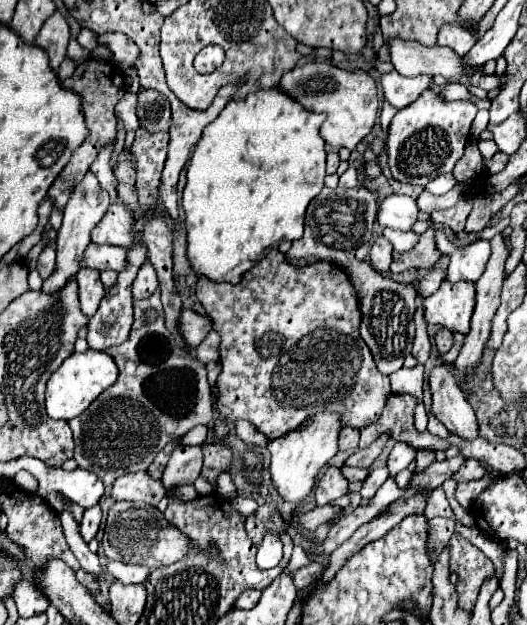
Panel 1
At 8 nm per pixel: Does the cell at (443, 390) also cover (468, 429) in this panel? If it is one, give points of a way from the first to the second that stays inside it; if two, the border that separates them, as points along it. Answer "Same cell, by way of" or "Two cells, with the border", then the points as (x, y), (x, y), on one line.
Same cell, by way of (455, 415)

